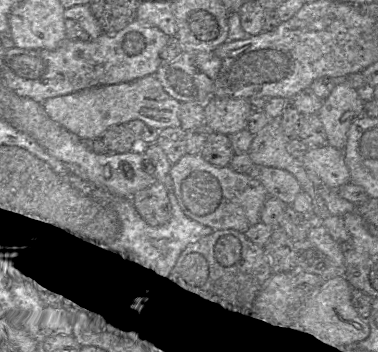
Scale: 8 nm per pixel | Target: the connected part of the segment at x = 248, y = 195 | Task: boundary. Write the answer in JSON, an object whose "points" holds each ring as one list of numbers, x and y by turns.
{"points":[[201,154,184,155,171,167,173,192,183,213,198,223,214,230,235,230,245,233,260,222,261,210,268,194,264,186,248,174,240,174,228,167,217,168,208,163]]}

